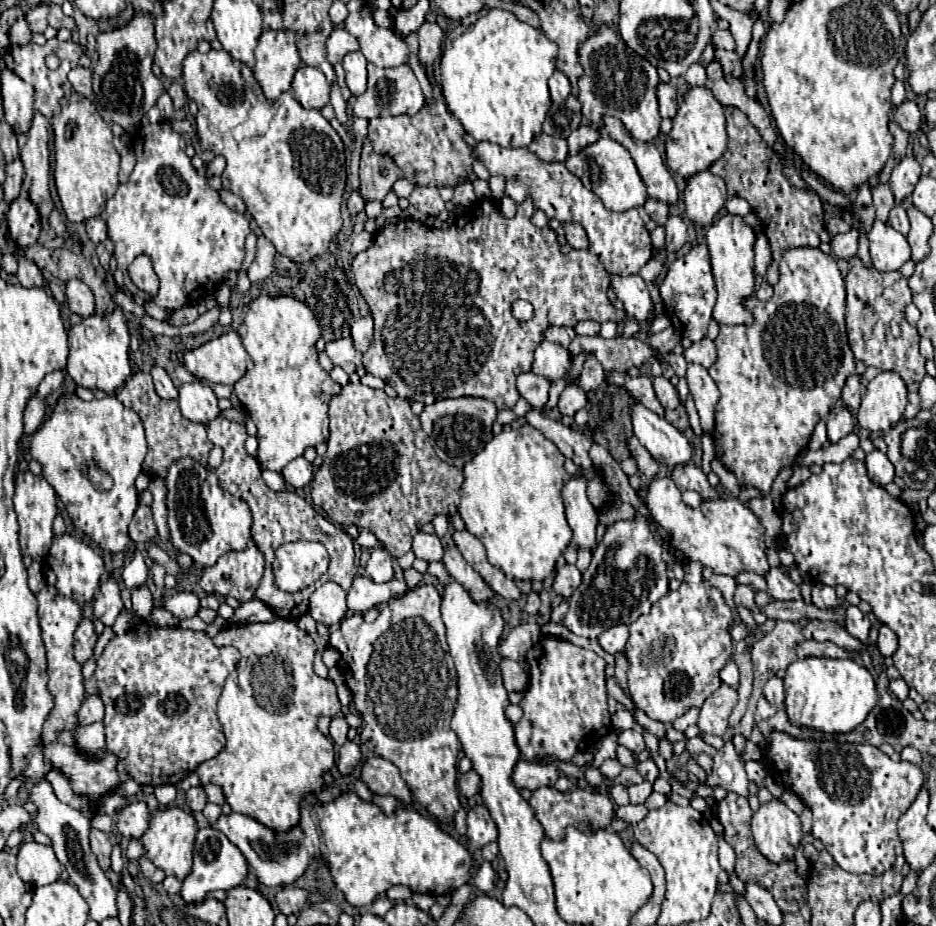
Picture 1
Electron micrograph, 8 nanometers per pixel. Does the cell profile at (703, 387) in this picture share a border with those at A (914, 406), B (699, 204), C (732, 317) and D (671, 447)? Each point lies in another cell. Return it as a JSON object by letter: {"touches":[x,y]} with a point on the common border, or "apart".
{"A":"apart","B":"apart","C":"apart","D":"apart"}

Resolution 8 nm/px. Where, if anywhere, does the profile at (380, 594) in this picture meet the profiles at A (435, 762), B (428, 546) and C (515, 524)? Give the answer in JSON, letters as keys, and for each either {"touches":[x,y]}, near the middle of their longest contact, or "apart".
{"A":{"touches":[392,598]},"B":"apart","C":"apart"}

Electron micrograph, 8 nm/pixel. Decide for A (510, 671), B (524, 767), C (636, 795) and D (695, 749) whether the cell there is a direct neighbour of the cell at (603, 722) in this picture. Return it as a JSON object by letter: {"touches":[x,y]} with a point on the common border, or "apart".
{"A":{"touches":[528,674]},"B":{"touches":[535,762]},"C":"apart","D":"apart"}

